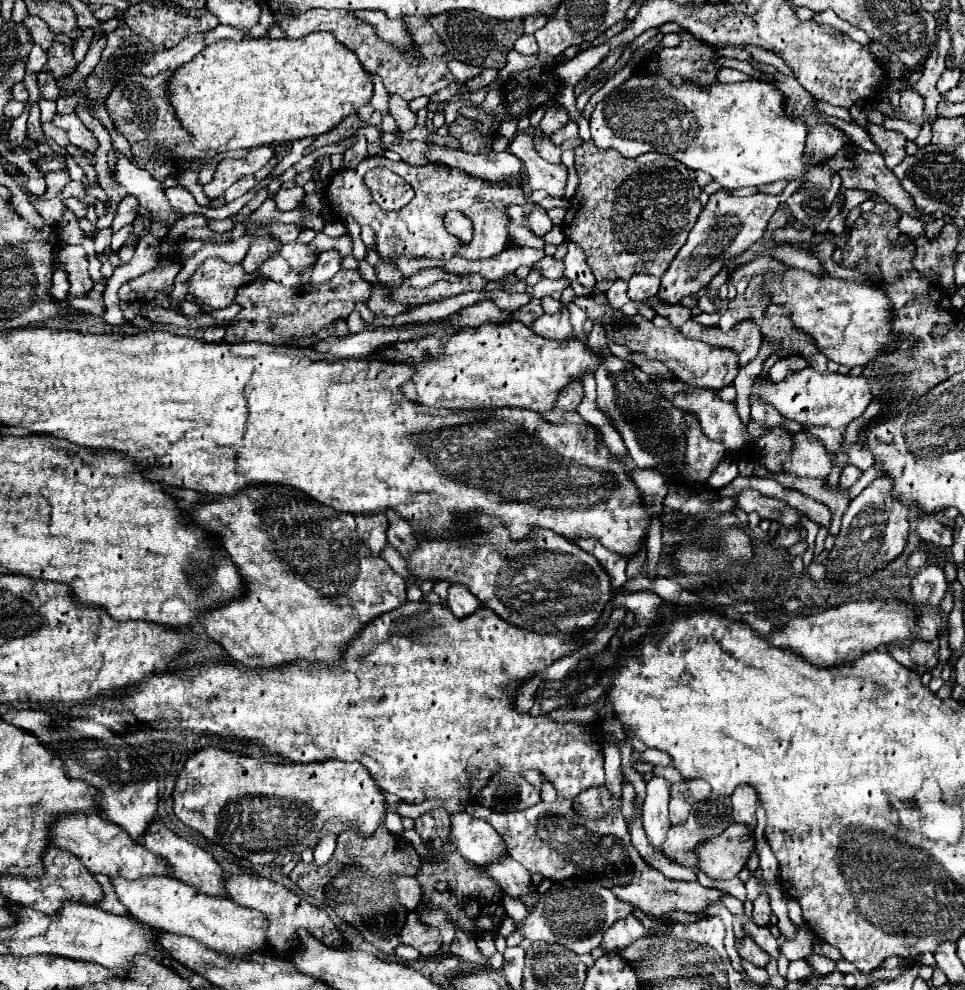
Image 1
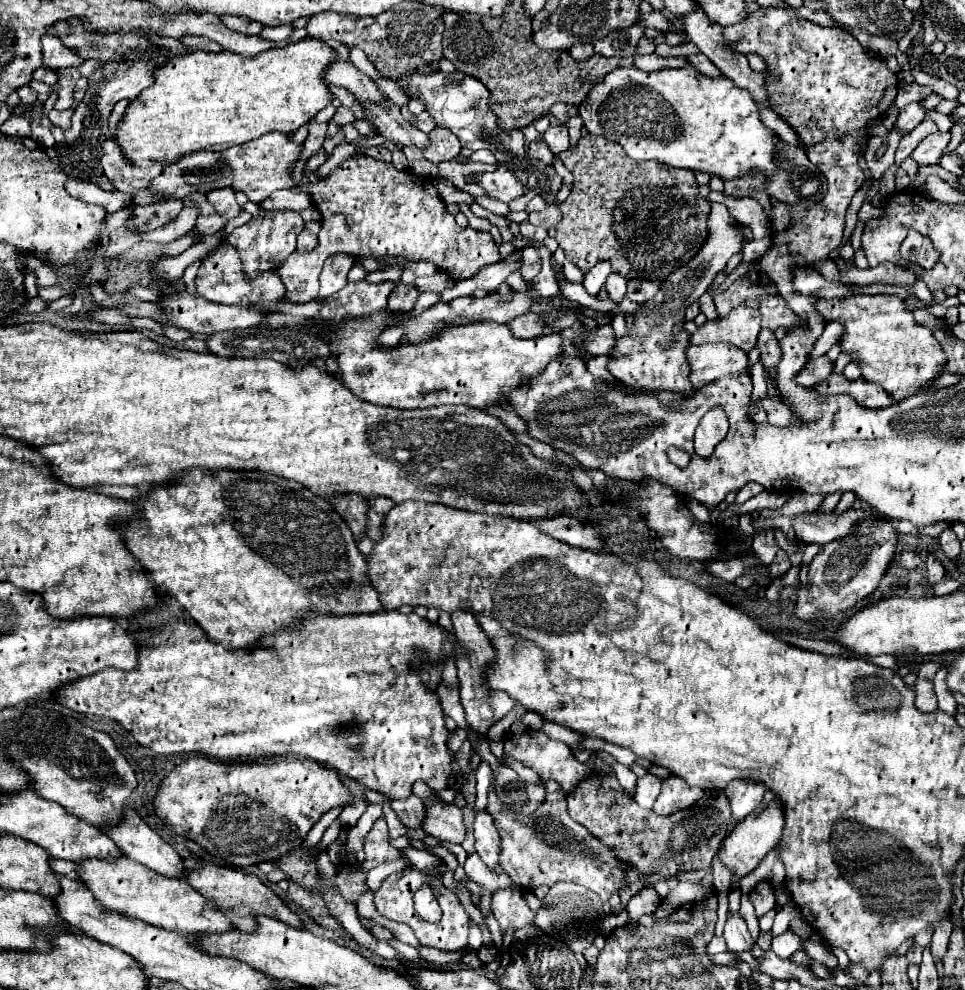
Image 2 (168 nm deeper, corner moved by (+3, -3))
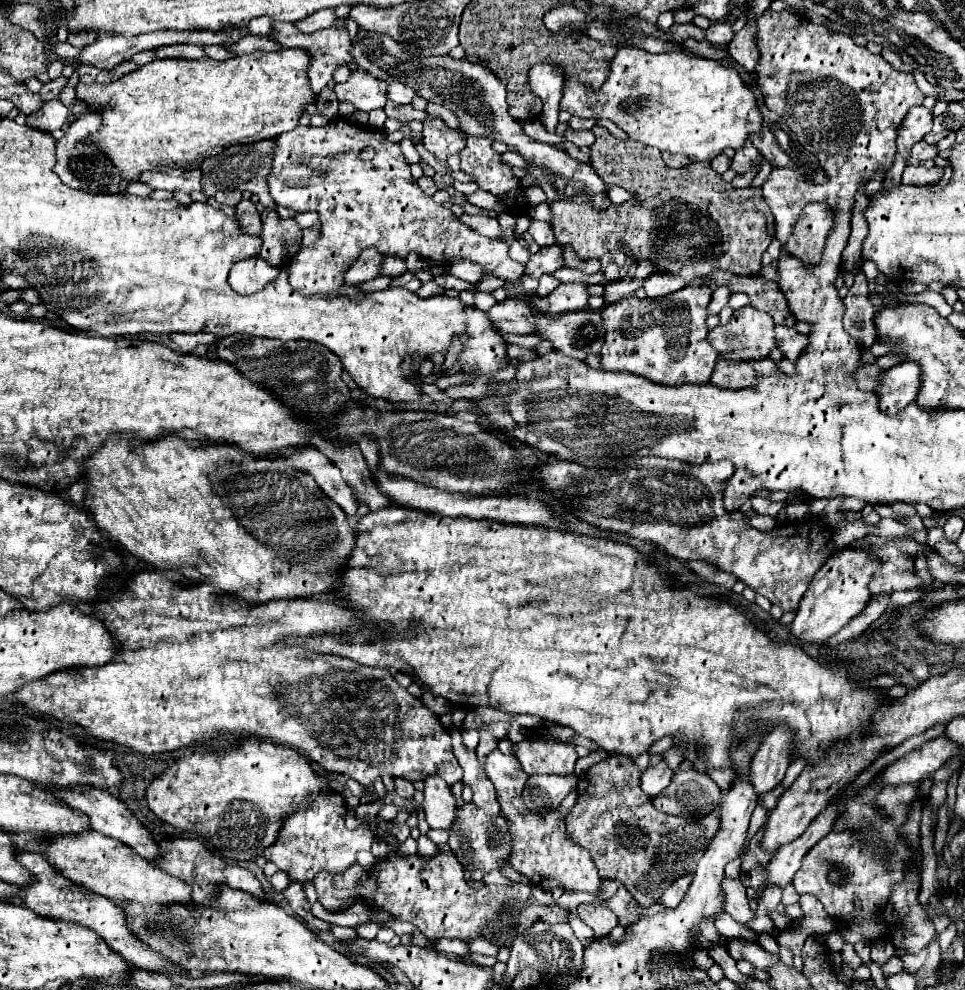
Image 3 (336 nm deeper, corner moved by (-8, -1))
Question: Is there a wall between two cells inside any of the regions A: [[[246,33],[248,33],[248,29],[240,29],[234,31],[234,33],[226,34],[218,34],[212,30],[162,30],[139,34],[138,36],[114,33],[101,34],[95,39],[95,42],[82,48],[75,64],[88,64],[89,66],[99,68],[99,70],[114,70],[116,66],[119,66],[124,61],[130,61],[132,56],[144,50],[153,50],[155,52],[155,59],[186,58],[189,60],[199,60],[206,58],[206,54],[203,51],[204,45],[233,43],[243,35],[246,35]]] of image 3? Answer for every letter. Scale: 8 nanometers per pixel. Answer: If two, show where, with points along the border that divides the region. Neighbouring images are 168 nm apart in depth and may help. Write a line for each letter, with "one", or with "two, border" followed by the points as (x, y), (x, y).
A: two, border (202, 47), (193, 43), (169, 43), (158, 45), (152, 49)

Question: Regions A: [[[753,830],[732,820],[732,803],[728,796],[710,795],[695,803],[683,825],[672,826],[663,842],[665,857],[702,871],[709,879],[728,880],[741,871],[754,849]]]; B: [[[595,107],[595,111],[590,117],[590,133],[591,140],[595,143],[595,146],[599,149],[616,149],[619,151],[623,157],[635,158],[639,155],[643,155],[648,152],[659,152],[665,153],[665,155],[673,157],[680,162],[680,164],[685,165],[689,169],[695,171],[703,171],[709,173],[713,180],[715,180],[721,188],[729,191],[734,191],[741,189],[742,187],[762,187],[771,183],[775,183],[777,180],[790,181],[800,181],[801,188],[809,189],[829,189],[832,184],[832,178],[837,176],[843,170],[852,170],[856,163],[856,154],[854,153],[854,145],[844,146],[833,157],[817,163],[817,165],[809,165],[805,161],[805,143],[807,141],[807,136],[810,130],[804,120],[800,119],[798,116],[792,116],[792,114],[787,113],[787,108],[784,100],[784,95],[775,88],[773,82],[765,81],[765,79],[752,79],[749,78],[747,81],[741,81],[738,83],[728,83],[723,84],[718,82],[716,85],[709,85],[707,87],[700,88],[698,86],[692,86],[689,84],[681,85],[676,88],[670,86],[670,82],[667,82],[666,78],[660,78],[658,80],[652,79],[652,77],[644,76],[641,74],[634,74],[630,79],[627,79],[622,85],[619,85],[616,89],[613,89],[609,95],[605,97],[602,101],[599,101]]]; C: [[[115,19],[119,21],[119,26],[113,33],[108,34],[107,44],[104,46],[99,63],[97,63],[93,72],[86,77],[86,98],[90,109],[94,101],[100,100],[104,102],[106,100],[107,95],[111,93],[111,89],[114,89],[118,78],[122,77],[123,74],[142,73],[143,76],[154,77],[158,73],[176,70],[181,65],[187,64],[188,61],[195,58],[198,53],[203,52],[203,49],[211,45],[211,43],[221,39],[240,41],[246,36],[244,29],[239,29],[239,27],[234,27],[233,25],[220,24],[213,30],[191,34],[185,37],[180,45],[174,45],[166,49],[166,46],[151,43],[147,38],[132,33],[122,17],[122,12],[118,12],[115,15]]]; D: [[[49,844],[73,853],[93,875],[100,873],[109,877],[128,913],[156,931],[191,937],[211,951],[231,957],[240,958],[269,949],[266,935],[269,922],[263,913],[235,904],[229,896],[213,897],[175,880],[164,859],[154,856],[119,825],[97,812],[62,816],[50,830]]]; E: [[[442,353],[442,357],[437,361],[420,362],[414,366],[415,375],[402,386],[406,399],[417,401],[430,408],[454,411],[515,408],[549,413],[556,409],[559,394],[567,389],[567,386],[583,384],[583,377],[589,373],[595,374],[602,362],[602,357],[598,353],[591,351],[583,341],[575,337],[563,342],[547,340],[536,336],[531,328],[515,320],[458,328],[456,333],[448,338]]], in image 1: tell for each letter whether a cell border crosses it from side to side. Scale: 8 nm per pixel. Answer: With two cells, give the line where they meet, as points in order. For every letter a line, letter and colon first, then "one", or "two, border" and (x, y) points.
A: two, border (733, 823), (731, 822), (721, 832), (704, 840), (697, 846), (695, 849), (696, 867)
B: one
C: one
D: two, border (171, 876), (151, 874), (133, 879), (115, 877), (112, 880)
E: one

